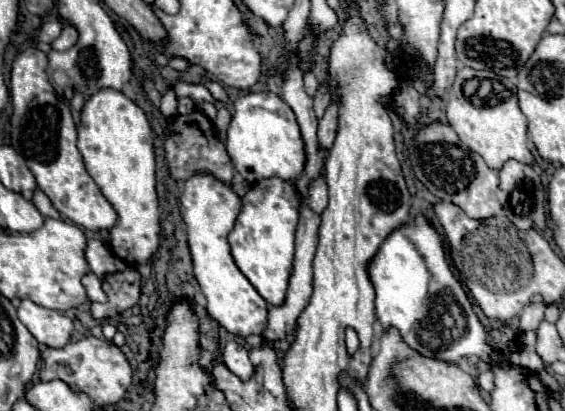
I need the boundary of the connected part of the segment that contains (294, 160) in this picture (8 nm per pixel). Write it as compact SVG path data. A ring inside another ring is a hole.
M274 92L246 94L234 102L226 146L236 170L250 184L272 176L294 182L298 180L298 172L302 172L302 164L306 164L306 148L302 144L302 134L298 132L296 116Z

